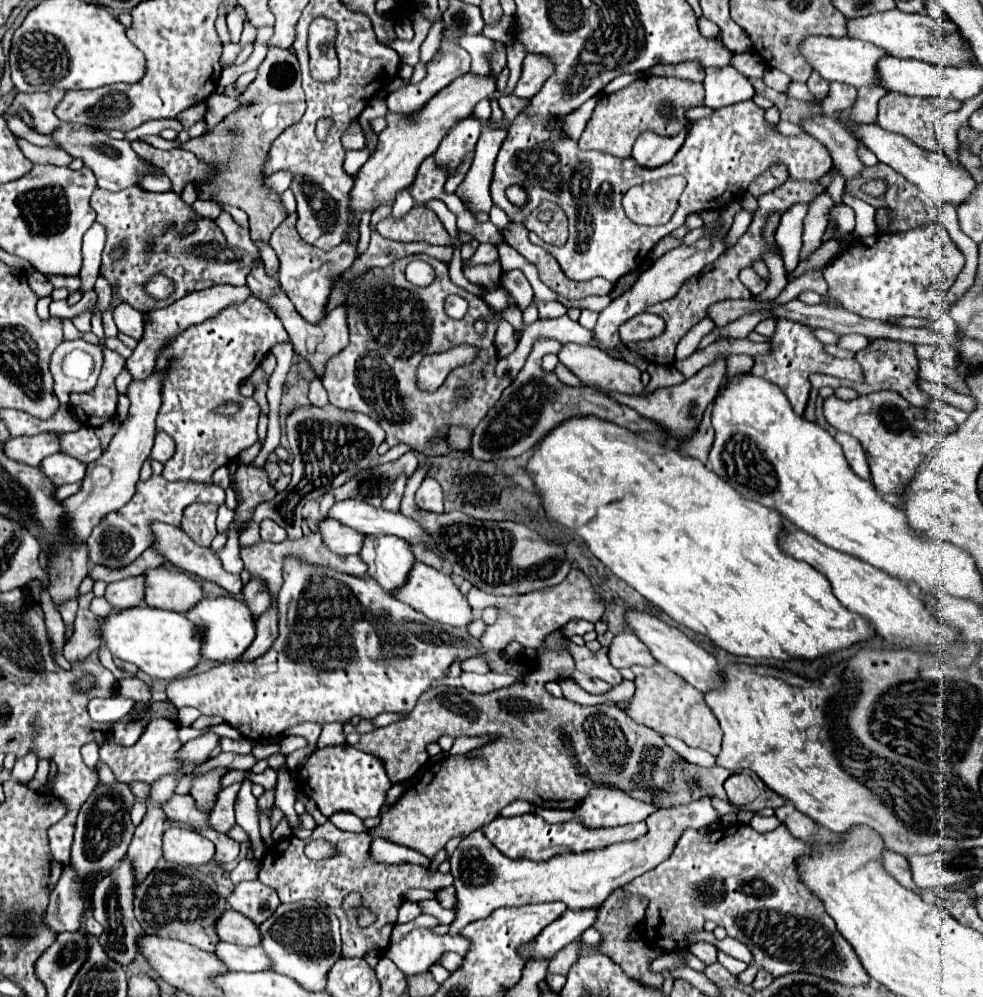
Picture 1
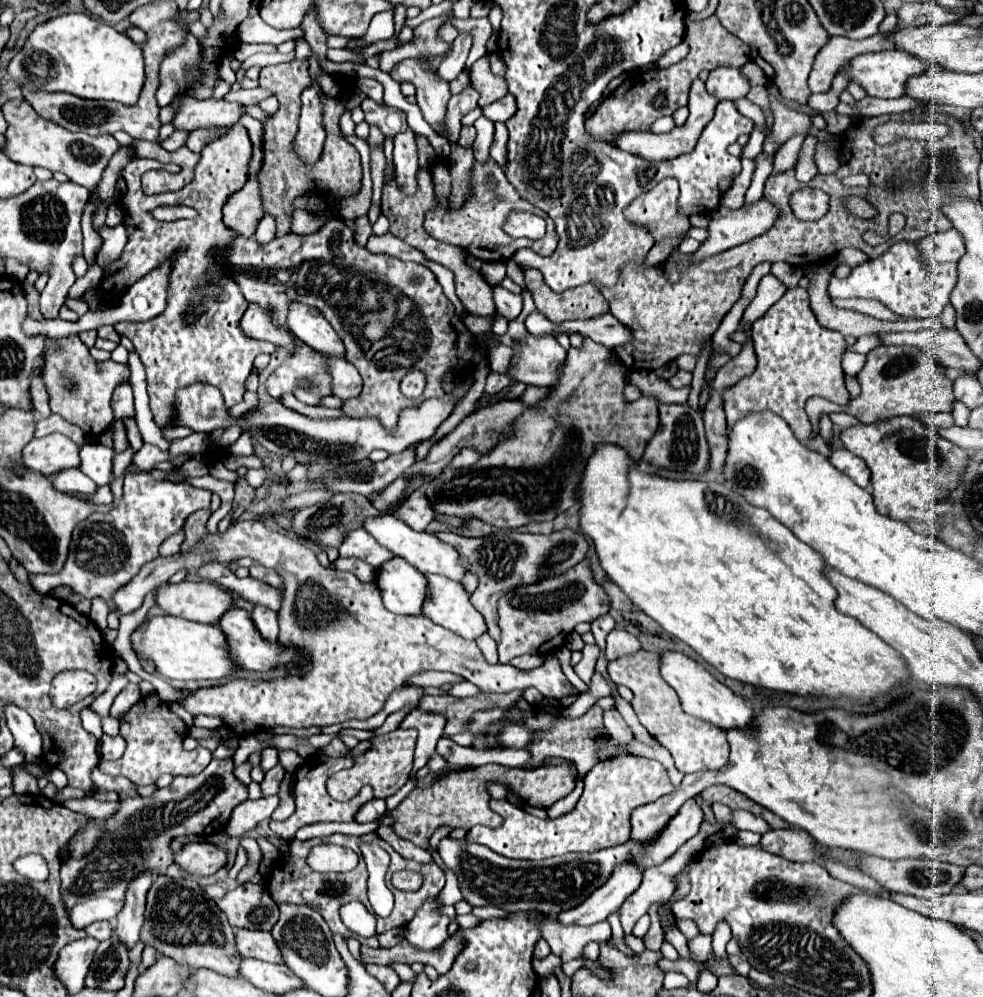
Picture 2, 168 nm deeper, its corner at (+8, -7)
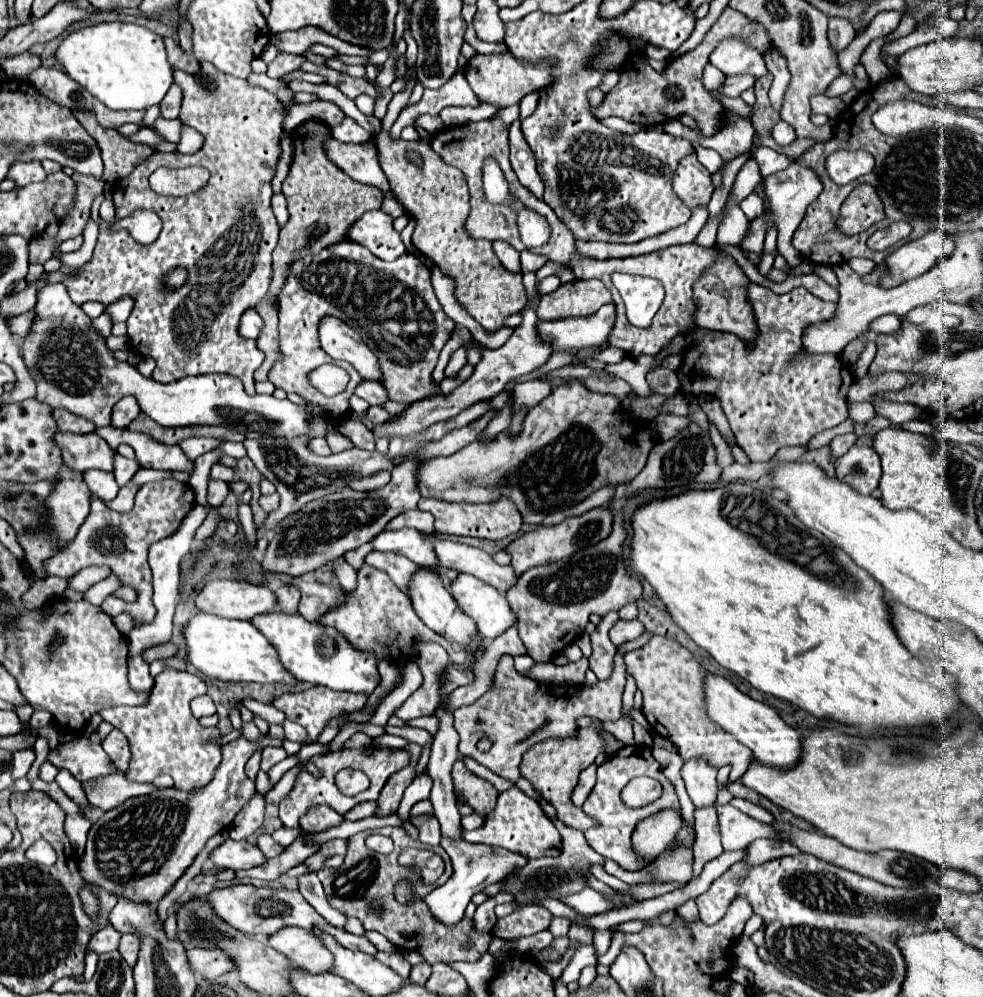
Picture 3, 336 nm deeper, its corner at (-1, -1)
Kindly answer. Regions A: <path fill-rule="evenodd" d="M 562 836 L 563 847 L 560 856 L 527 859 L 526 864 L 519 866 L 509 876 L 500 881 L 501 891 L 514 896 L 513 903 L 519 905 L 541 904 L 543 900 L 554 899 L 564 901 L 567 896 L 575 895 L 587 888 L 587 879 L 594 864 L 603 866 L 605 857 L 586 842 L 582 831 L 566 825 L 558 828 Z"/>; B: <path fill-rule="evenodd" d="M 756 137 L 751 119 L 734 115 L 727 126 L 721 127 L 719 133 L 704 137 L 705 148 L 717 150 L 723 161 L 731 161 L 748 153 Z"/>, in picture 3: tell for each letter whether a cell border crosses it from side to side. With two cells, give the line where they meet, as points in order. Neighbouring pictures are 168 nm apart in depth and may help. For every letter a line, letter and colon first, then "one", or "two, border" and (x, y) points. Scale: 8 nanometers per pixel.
A: one
B: one

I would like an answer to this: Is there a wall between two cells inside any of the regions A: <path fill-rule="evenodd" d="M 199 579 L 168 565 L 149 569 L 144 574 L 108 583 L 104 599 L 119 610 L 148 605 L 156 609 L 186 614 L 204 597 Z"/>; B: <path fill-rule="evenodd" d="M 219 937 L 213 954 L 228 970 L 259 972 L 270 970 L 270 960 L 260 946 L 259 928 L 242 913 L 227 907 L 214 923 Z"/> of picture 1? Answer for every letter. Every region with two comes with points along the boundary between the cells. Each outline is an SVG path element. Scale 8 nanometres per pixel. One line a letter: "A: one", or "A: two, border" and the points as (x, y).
A: two, border (142, 575), (143, 589), (144, 603)
B: two, border (219, 940), (240, 945), (259, 946)

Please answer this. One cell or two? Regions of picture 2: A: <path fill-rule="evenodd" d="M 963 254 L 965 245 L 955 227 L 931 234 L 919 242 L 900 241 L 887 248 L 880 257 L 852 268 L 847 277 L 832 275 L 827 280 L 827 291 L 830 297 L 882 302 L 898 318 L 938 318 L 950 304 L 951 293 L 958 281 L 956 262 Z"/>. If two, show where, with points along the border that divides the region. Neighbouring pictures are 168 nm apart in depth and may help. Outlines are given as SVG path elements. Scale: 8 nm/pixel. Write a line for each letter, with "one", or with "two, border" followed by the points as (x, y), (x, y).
A: two, border (916, 242), (915, 247), (921, 260), (931, 264), (947, 261), (955, 263)

